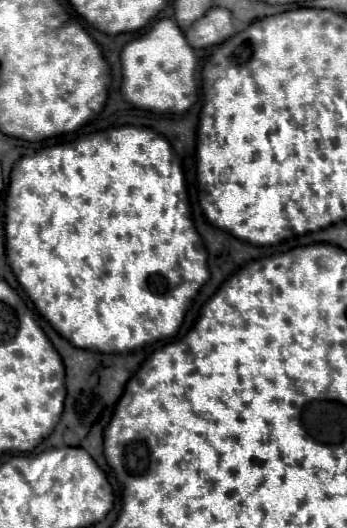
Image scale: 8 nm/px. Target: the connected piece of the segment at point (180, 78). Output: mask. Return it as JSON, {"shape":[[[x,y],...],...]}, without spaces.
{"shape":[[[161,19],[145,35],[127,43],[125,49],[121,51],[121,75],[123,75],[121,95],[125,101],[135,103],[135,107],[139,107],[139,109],[147,109],[147,111],[155,109],[159,113],[185,113],[197,101],[195,63],[197,63],[195,53],[189,47],[189,43],[185,41],[177,23],[173,19]]]}

